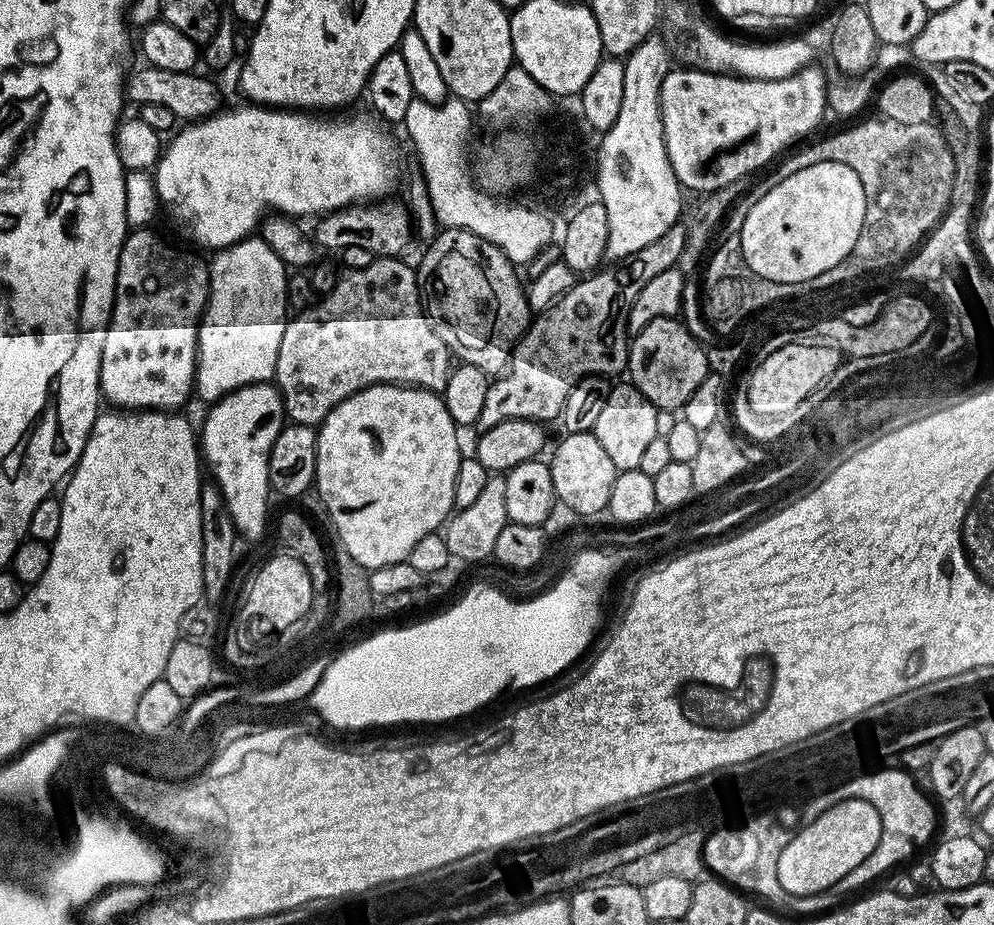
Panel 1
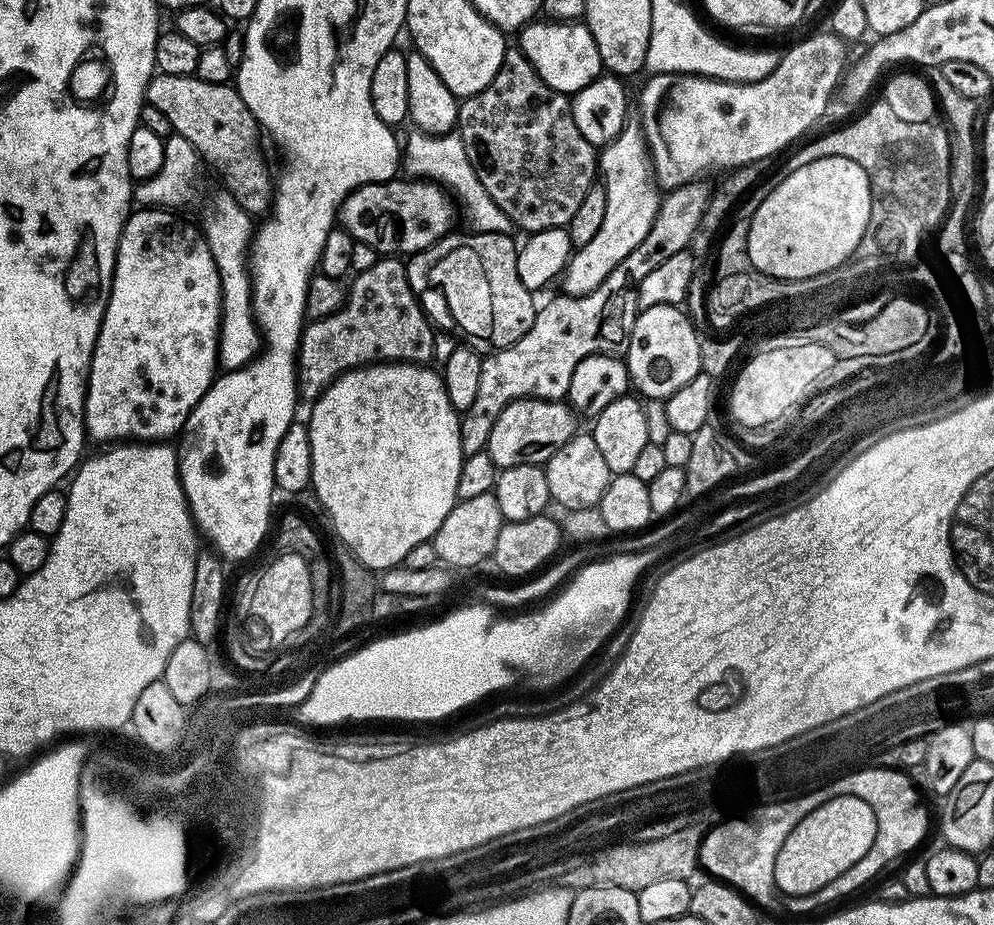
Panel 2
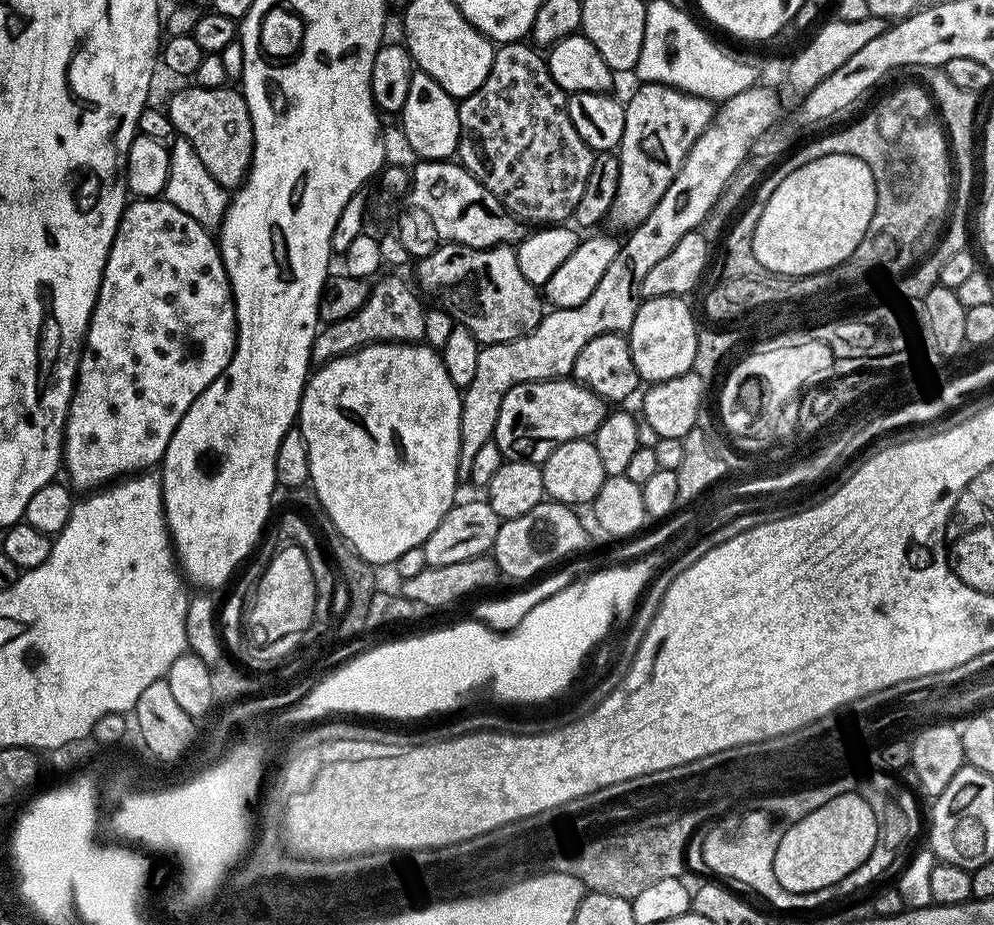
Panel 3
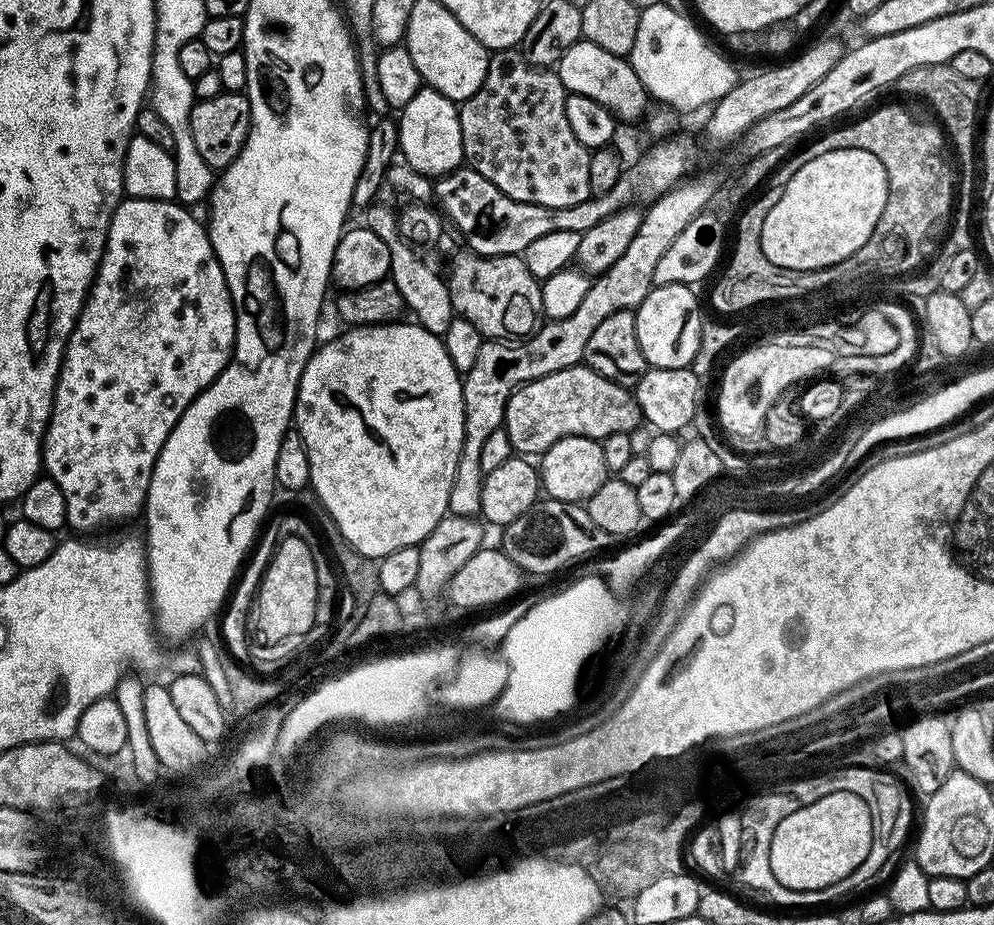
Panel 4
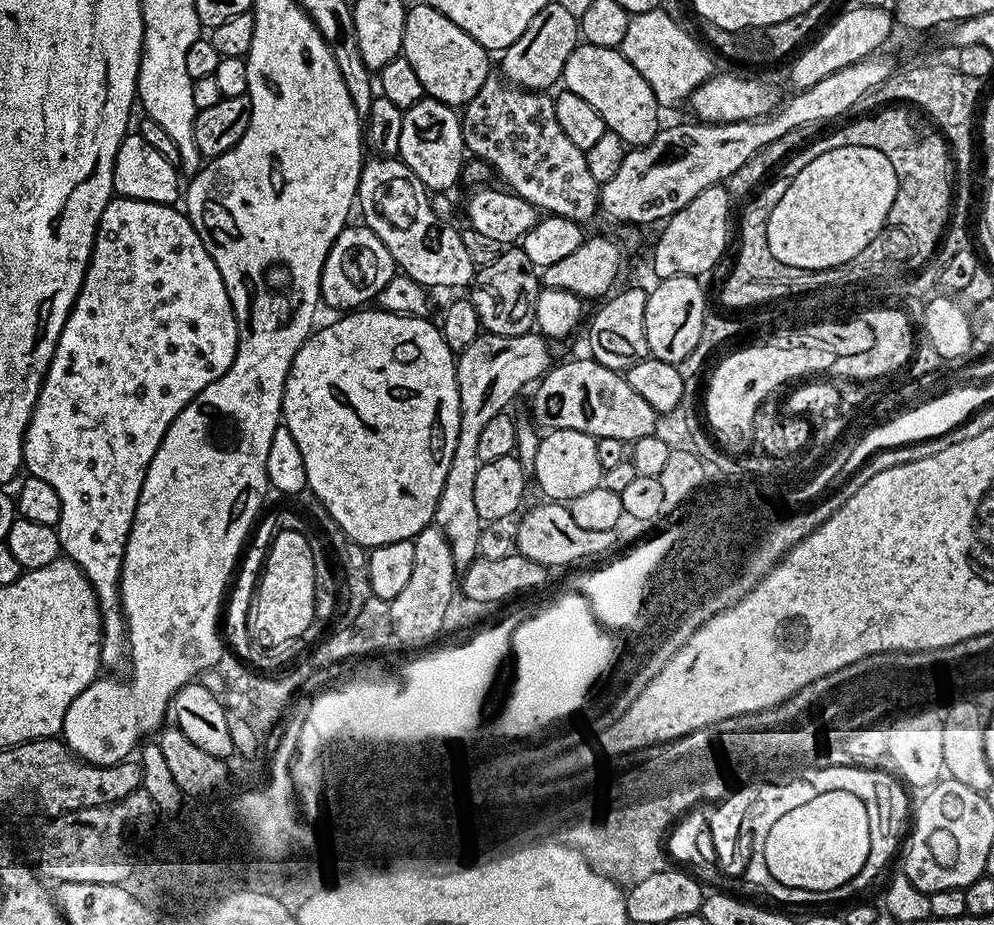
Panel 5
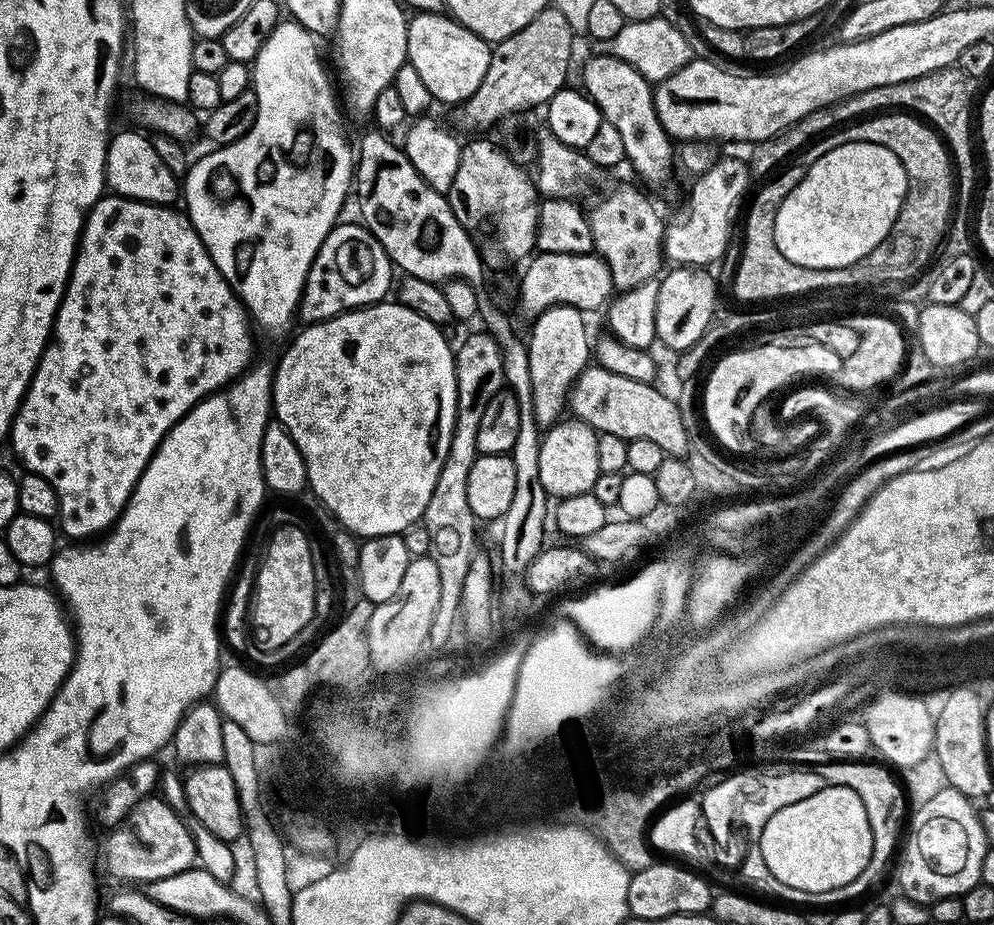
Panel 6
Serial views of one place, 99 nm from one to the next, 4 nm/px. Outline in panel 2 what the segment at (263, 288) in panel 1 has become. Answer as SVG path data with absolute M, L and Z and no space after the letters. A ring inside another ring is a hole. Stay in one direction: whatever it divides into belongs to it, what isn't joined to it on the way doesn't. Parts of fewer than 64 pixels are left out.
M225 190L218 191L204 212L202 231L214 254L214 266L220 275L220 350L218 364L231 370L246 366L262 347L262 333L252 313L252 278L250 275L250 245L254 235L254 220Z

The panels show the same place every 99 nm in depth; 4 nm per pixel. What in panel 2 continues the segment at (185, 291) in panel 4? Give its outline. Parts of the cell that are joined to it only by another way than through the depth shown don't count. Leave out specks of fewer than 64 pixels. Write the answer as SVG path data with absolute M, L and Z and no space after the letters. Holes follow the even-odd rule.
M143 206L137 207L135 211L129 215L127 222L124 224L124 229L120 235L118 242L118 250L116 251L116 265L112 271L112 289L108 295L106 302L106 310L102 318L102 326L98 330L98 338L96 345L92 351L92 361L90 362L90 370L88 371L88 389L86 390L86 398L84 399L84 430L89 441L97 440L100 446L108 446L113 442L168 442L173 439L183 429L184 423L188 421L188 416L194 410L194 406L198 406L198 402L202 398L202 394L206 394L206 390L216 379L218 375L218 353L220 350L220 275L218 274L218 266L214 266L214 254L210 254L210 246L206 242L203 231L199 227L196 228L192 224L187 224L184 220L179 220L177 213L172 210L163 208L146 208Z

